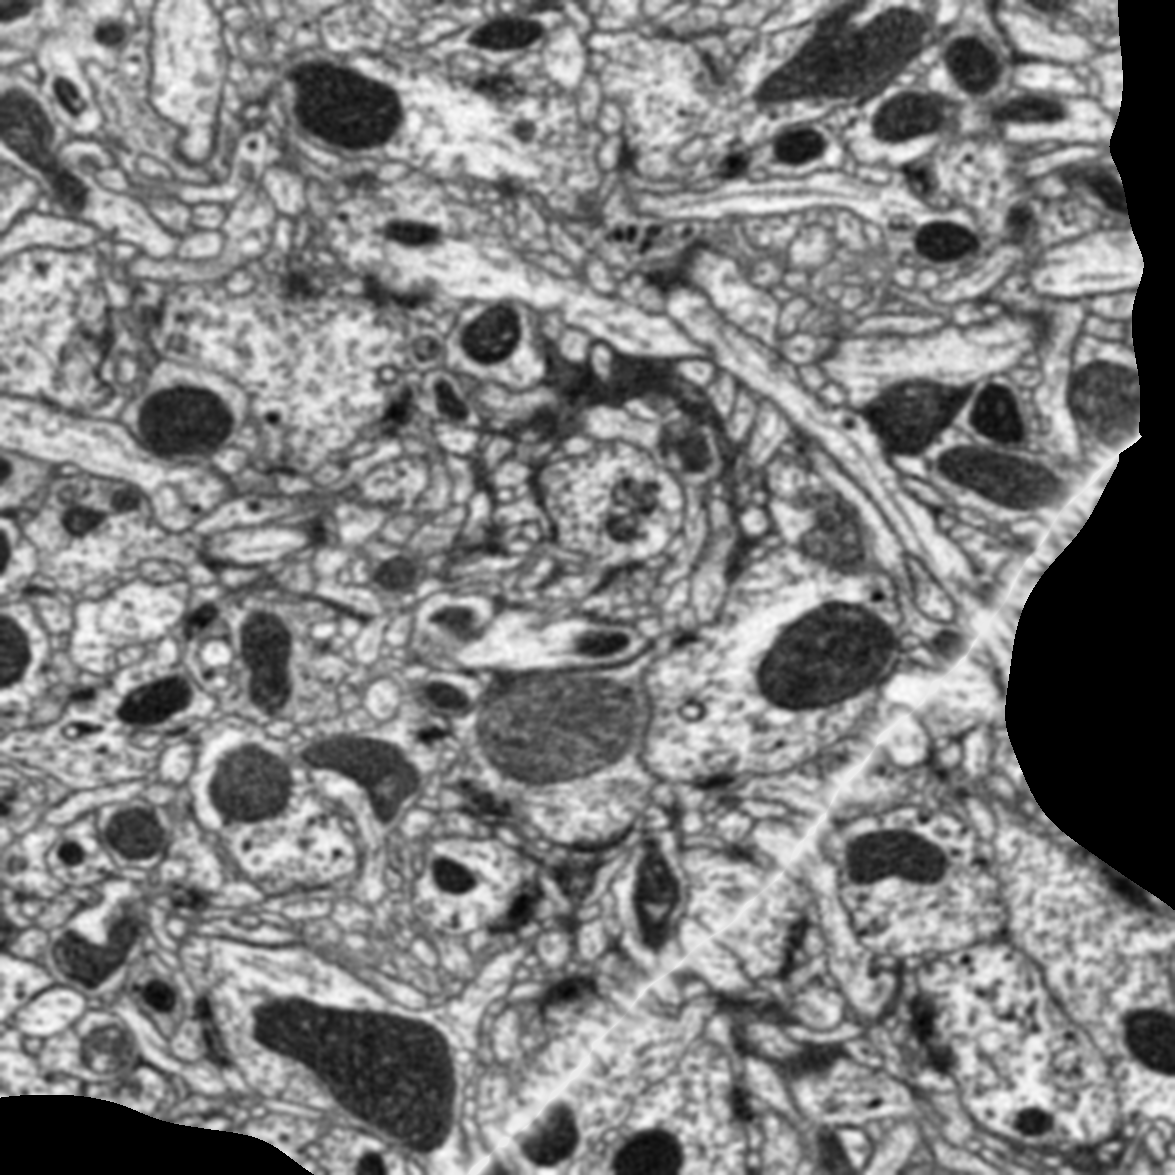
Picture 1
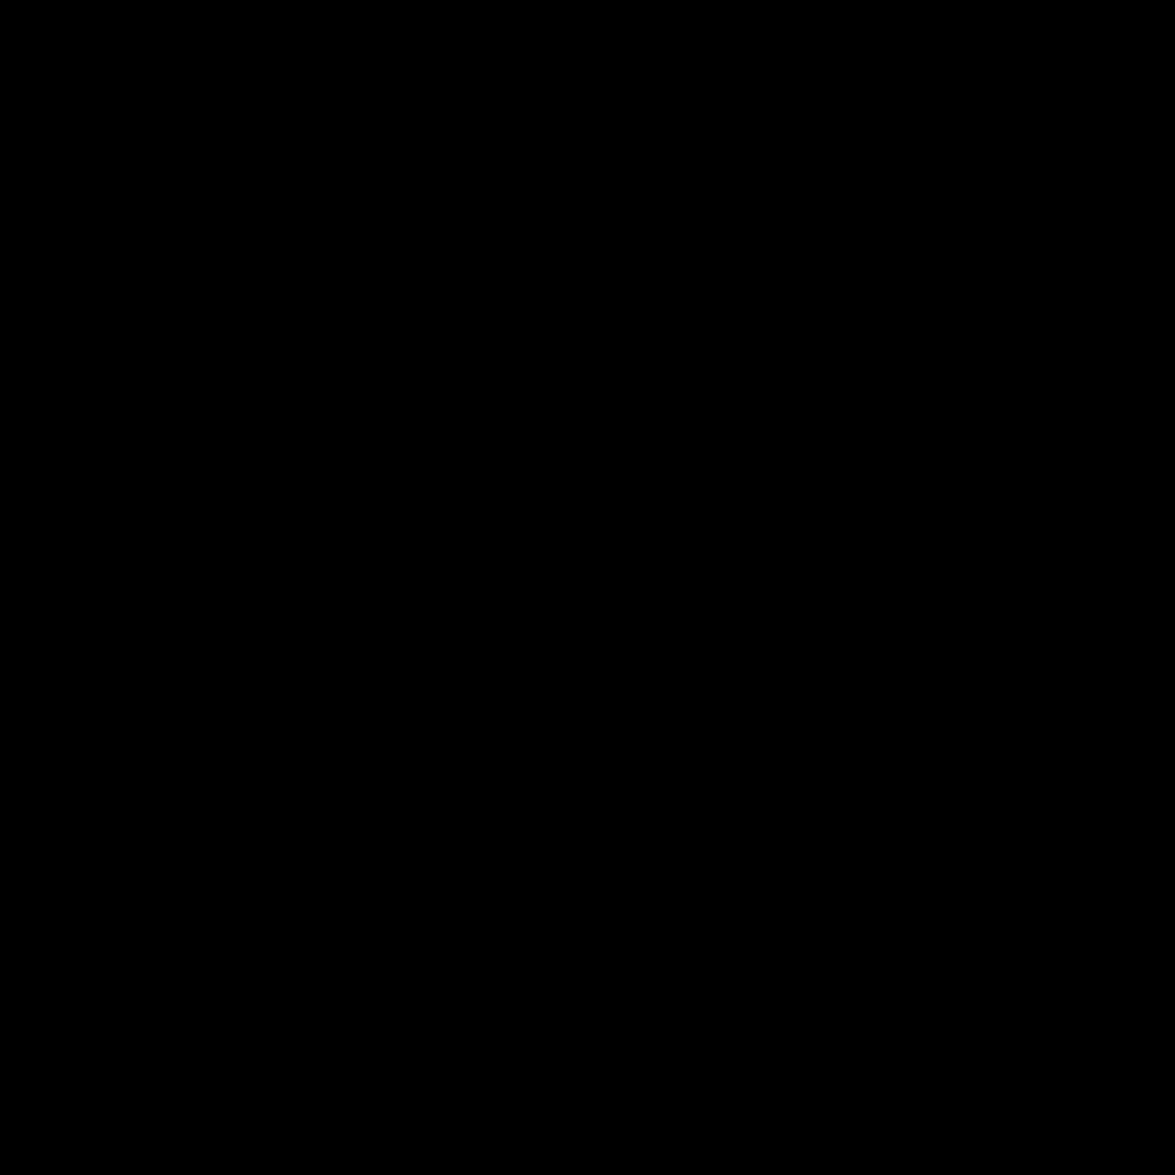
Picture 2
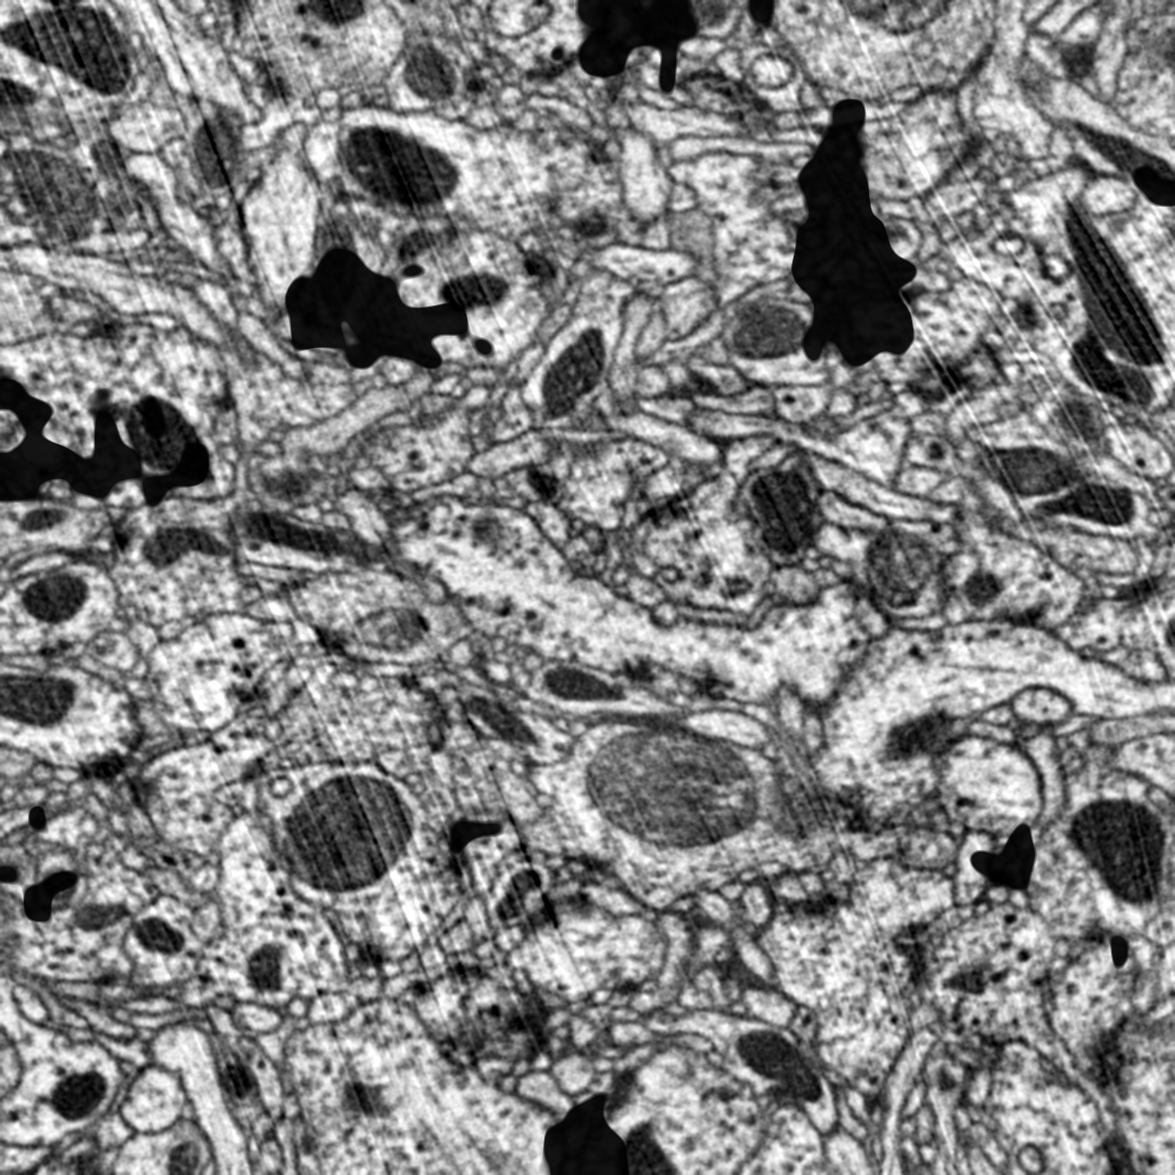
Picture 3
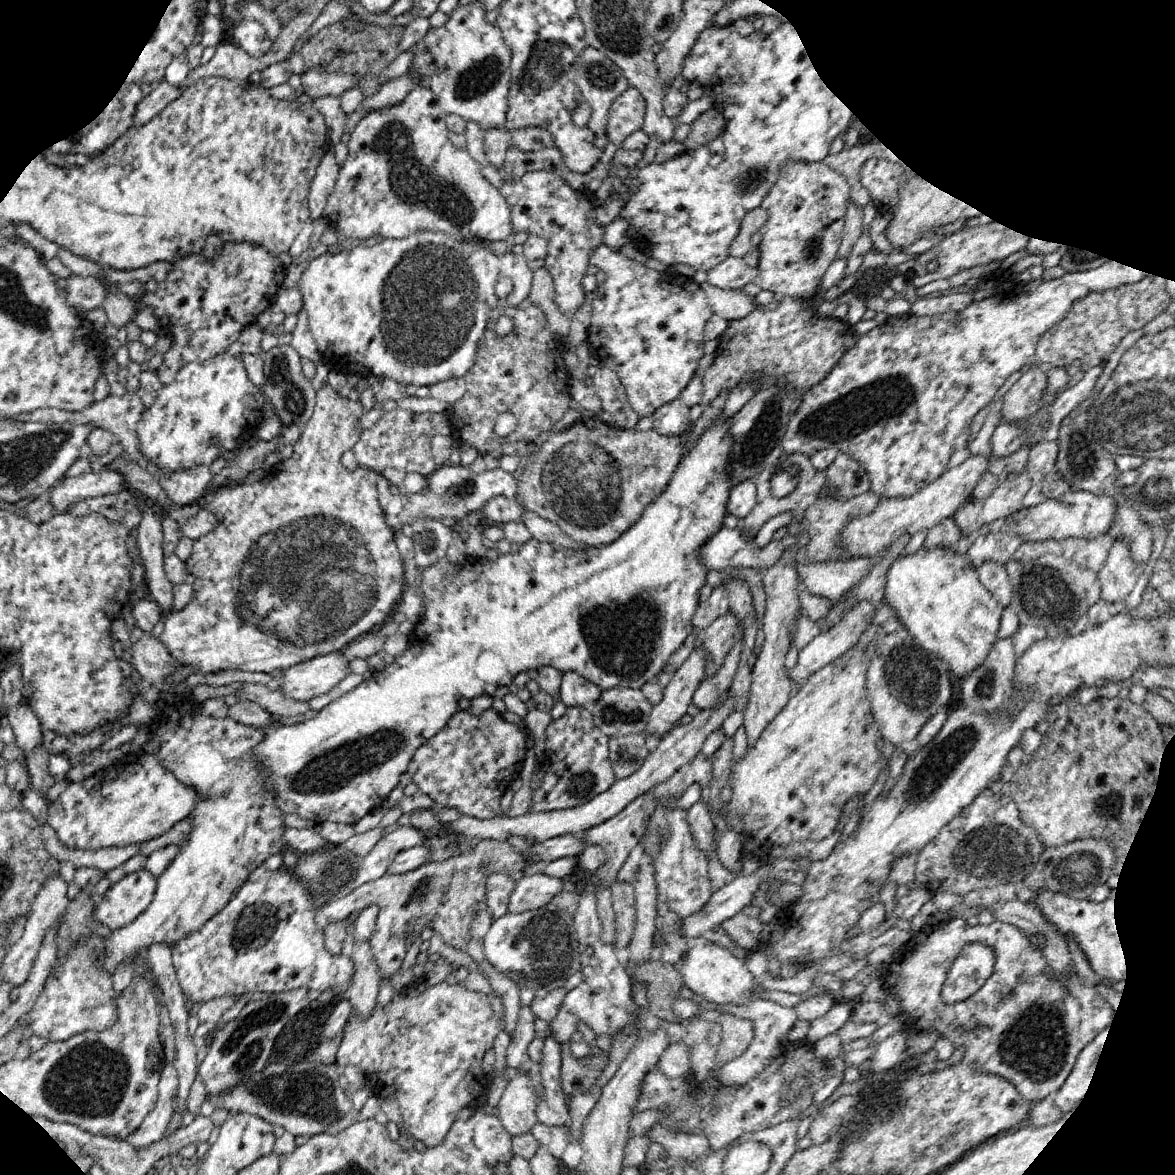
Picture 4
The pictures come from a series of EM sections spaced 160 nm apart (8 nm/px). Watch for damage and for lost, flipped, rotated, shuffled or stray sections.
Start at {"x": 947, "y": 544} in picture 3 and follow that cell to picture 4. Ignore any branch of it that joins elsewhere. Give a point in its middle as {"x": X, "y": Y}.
{"x": 450, "y": 893}

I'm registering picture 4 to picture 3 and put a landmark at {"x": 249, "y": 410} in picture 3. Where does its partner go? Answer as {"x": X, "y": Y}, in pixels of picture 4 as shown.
{"x": 852, "y": 498}

